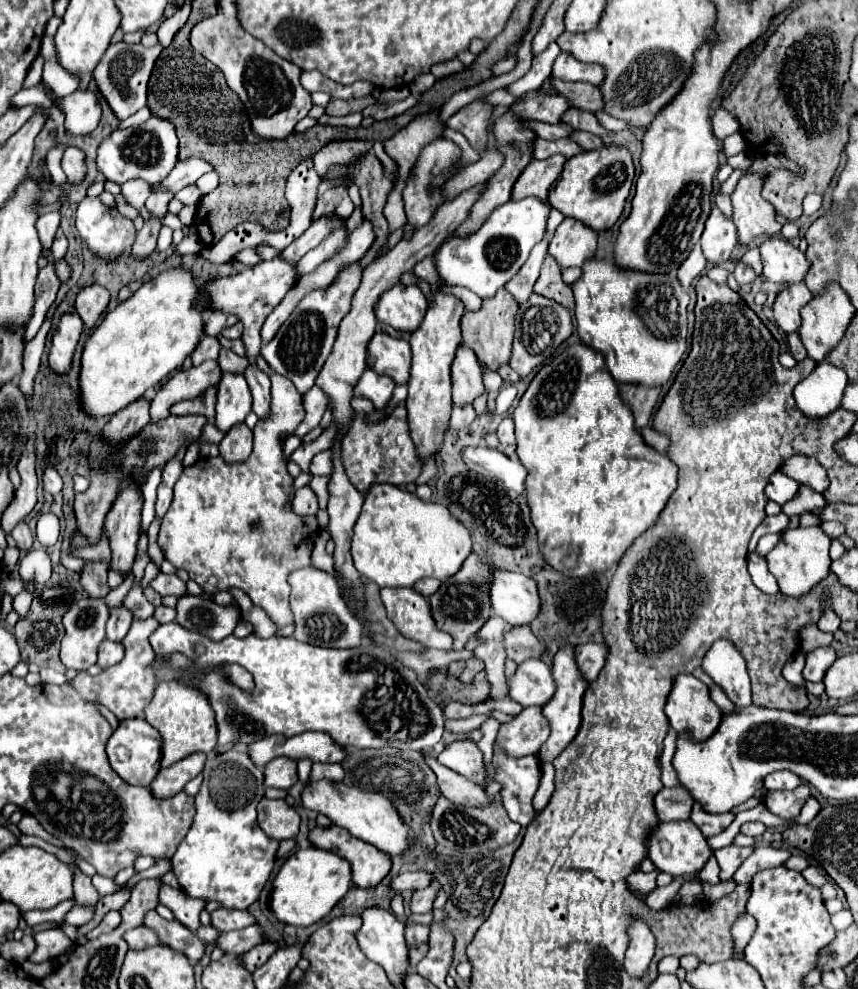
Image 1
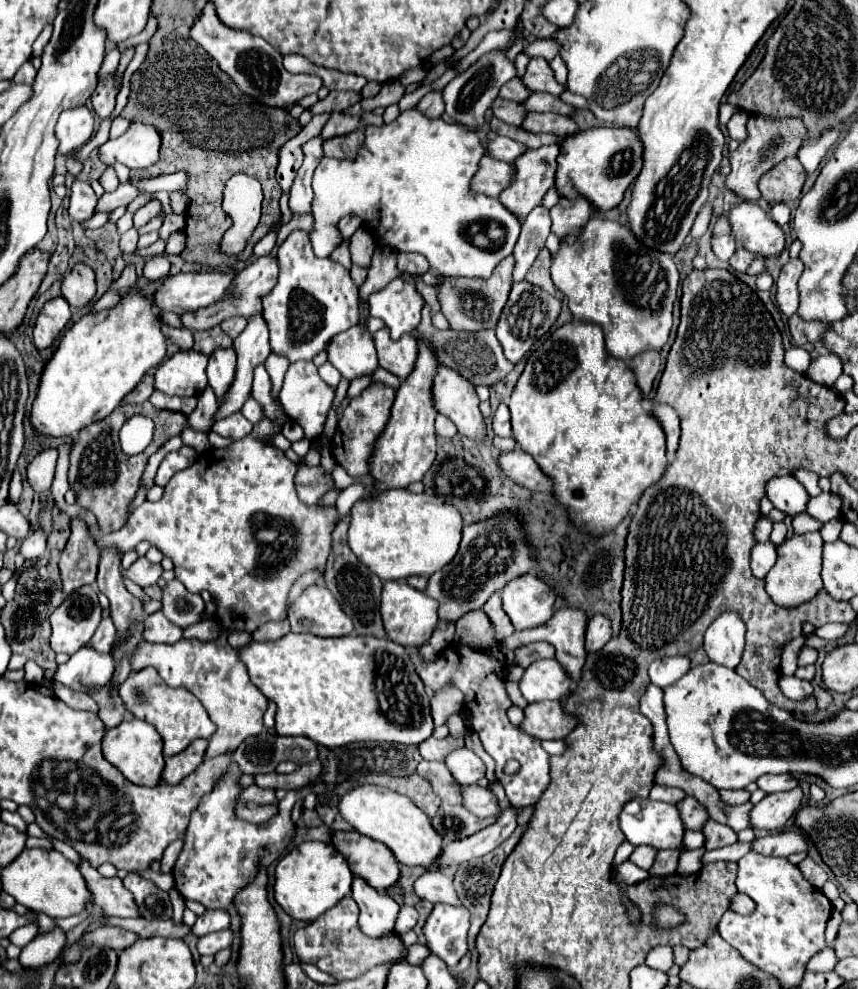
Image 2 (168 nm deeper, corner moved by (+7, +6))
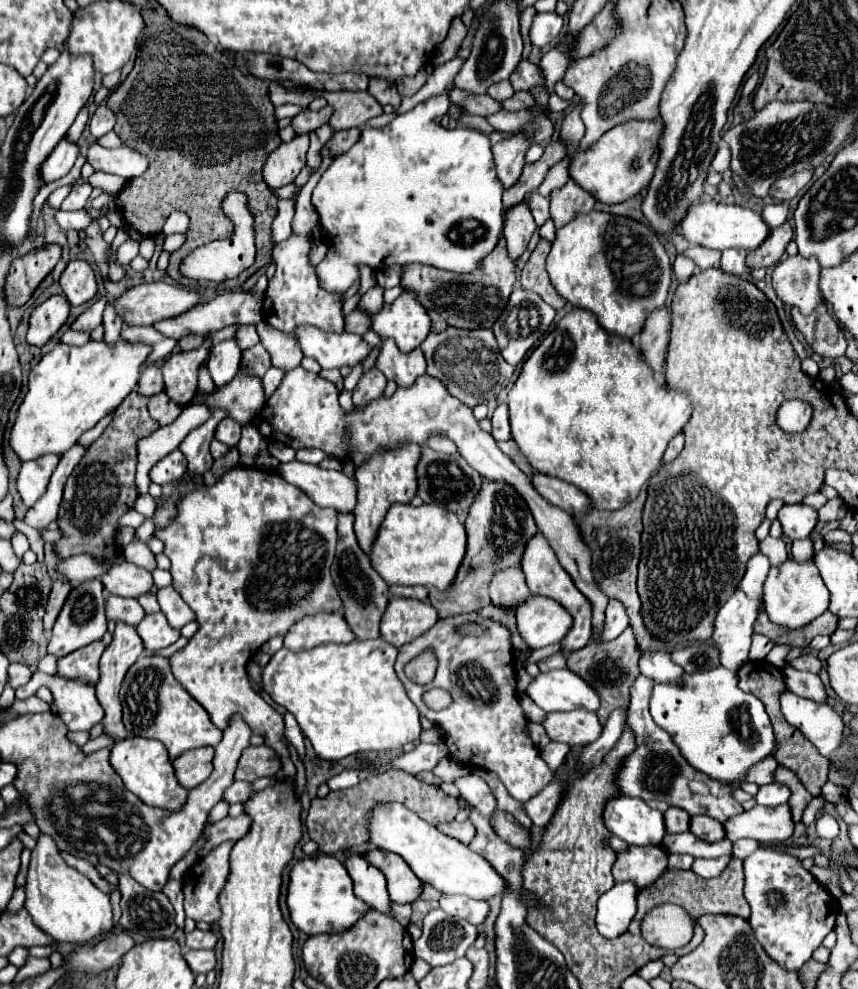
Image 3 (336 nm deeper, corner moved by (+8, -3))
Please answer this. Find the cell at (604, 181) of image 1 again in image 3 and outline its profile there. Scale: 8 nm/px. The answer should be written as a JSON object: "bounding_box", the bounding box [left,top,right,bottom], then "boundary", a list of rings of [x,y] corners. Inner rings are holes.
{"bounding_box":[570,120,662,204],"boundary":[[[658,120],[624,122],[614,126],[602,134],[594,146],[580,150],[574,156],[570,162],[570,178],[604,204],[620,204],[630,200],[650,184],[650,178],[656,170],[658,130],[662,130],[662,126],[658,126]]]}

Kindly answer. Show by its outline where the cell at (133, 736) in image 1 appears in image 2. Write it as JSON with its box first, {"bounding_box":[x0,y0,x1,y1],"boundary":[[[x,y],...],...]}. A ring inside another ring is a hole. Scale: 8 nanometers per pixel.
{"bounding_box":[103,719,165,787],"boundary":[[[129,719],[119,723],[117,727],[109,729],[103,739],[103,755],[111,765],[115,765],[127,781],[135,785],[145,785],[145,787],[155,787],[161,783],[161,771],[165,767],[163,759],[163,741],[157,733],[157,729],[145,721],[139,719]]]}

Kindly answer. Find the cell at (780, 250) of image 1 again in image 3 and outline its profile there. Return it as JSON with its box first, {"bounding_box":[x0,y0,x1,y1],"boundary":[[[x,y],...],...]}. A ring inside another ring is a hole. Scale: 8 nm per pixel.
{"bounding_box":[682,202,770,250],"boundary":[[[696,202],[694,208],[690,208],[690,214],[682,220],[682,236],[698,246],[704,248],[716,248],[716,250],[726,250],[726,248],[744,248],[744,250],[756,250],[770,234],[768,224],[762,220],[762,216],[750,208],[744,206],[726,206],[726,204],[716,204],[716,202]]]}

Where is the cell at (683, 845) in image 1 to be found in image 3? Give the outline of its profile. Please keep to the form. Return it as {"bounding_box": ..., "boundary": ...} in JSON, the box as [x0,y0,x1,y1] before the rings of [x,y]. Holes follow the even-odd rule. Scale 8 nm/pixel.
{"bounding_box":[604,796,666,846],"boundary":[[[620,796],[606,804],[604,824],[630,846],[660,846],[666,834],[664,814],[630,796]]]}

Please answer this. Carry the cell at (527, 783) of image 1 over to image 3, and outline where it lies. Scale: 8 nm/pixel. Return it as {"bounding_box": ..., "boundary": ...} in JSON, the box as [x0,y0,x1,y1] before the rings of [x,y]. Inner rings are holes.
{"bounding_box":[396,614,554,802],"boundary":[[[462,614],[462,616],[454,616],[454,618],[444,618],[444,620],[438,620],[426,634],[422,634],[420,638],[416,638],[410,644],[404,644],[400,648],[400,654],[398,654],[398,660],[396,660],[396,672],[398,672],[398,678],[402,680],[402,684],[406,686],[408,696],[418,706],[420,714],[426,716],[428,720],[432,720],[432,724],[438,726],[444,732],[444,738],[446,738],[446,744],[448,744],[448,750],[450,750],[450,756],[452,758],[458,758],[462,764],[474,764],[478,768],[486,768],[490,772],[496,772],[498,778],[504,782],[508,794],[514,800],[528,802],[532,796],[536,796],[540,790],[544,790],[552,782],[554,772],[540,758],[538,748],[534,748],[530,736],[524,732],[526,718],[524,718],[524,712],[522,712],[522,708],[518,704],[518,698],[516,698],[516,680],[514,680],[514,664],[512,664],[512,644],[510,644],[508,638],[510,638],[510,632],[506,628],[502,628],[500,624],[494,624],[492,620],[484,620],[478,614]],[[462,624],[478,624],[478,626],[484,628],[484,632],[482,632],[482,636],[464,634],[460,630]],[[424,650],[432,650],[436,654],[438,668],[436,668],[434,680],[422,686],[422,684],[414,684],[406,676],[404,666],[410,660],[414,660],[416,656],[420,656]],[[430,688],[444,688],[444,690],[448,690],[452,694],[454,702],[448,708],[440,710],[440,712],[432,710],[422,700],[422,694],[428,692]],[[456,712],[462,712],[462,716],[458,720],[456,720]]]}

